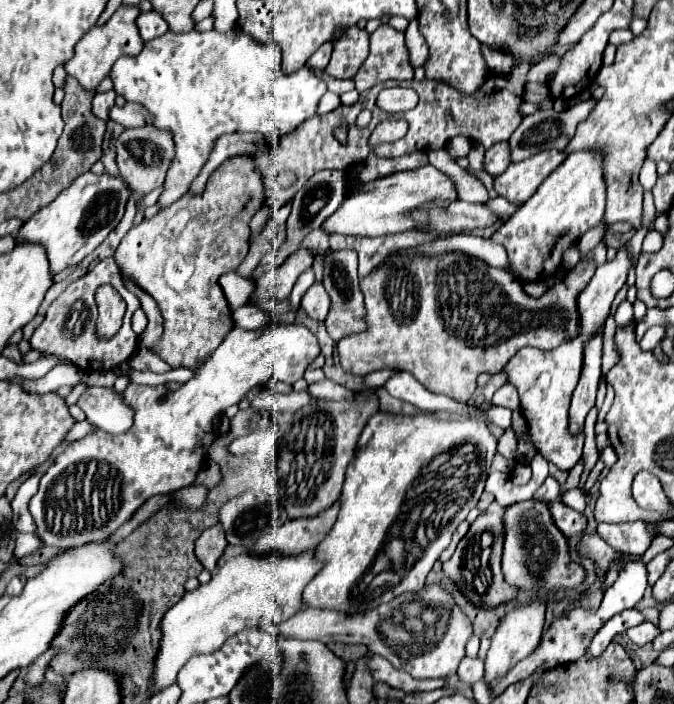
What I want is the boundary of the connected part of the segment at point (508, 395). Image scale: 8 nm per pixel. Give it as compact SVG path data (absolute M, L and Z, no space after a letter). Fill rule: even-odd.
M510 383L502 385L502 387L494 393L492 403L494 403L494 405L502 405L502 407L508 407L508 409L516 411L516 409L518 409L518 405L520 405L520 403L518 403L518 391L516 391L516 387L514 387L514 385L510 385Z

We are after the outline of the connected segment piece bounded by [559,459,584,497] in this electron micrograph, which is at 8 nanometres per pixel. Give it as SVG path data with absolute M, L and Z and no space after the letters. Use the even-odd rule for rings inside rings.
M580 459L574 468L570 471L566 483L560 486L559 497L562 496L567 490L577 488L582 474L582 465L584 465L584 459Z

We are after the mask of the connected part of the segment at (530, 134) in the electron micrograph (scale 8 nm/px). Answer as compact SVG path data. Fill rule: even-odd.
M590 97L586 101L578 101L570 109L562 109L562 111L546 109L546 111L536 111L536 113L524 117L520 127L518 127L518 131L512 133L512 137L508 139L510 141L510 149L512 149L512 161L522 161L522 159L530 157L530 155L534 155L538 151L554 149L554 147L558 151L562 151L570 143L570 139L574 137L578 123L582 123L590 115L590 111L594 109L594 103L596 103L596 99Z

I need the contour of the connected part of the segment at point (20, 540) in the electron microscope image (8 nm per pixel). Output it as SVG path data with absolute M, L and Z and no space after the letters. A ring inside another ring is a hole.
M18 533L18 535L16 535L14 556L22 558L35 552L43 545L43 542L35 534Z

